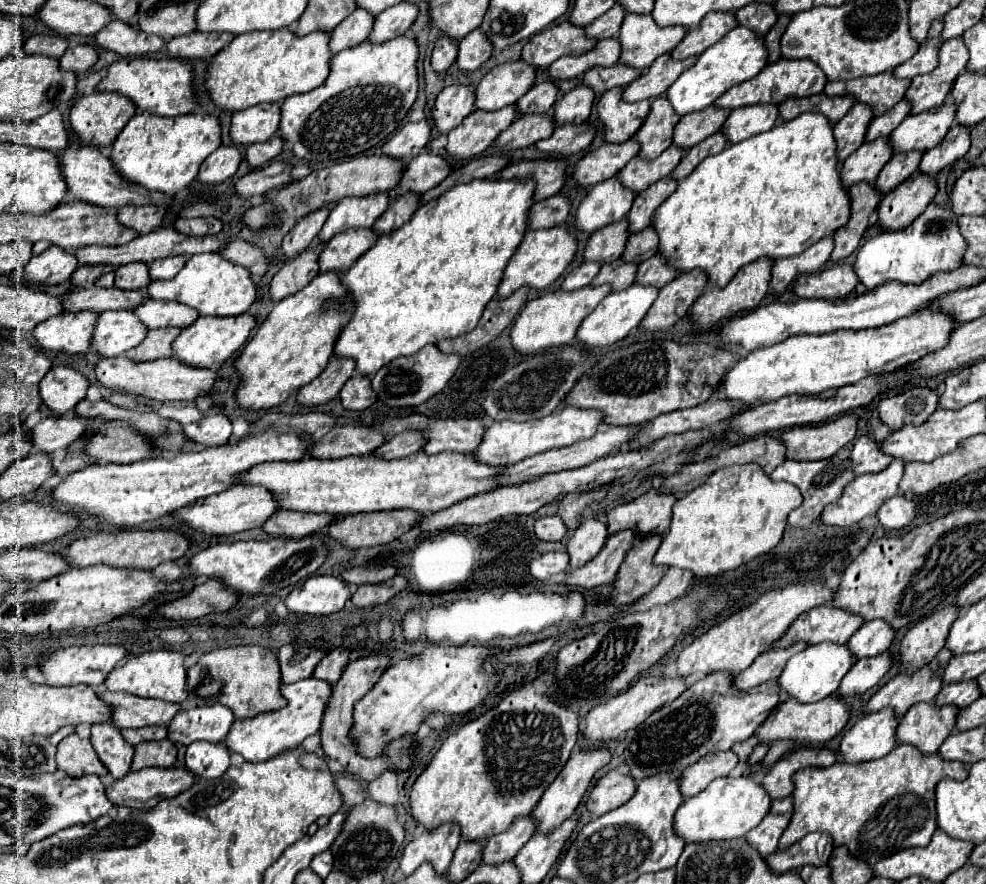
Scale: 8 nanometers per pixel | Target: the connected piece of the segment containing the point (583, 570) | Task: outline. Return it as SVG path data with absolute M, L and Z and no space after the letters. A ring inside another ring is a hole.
M625 529L611 535L603 545L603 549L599 551L599 555L591 563L571 571L571 577L565 583L583 589L593 589L597 585L613 583L627 551L633 547L633 541L635 541L633 529Z

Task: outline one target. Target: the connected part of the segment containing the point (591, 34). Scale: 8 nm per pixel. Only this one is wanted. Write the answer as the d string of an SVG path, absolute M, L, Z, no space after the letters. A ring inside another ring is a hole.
M613 5L607 13L603 13L591 25L585 27L585 37L595 39L595 41L615 37L619 33L619 29L621 29L623 17L625 17L625 9L621 5Z

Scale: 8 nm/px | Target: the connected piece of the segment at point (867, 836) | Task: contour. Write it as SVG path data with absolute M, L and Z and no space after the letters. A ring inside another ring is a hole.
M897 745L883 759L865 761L859 765L835 763L827 769L803 769L793 775L793 817L779 839L779 851L801 841L805 835L819 831L833 839L833 845L847 847L849 855L873 867L877 861L887 859L909 847L927 847L935 833L935 785L941 779L965 779L967 765L959 761L943 761L937 755L921 755L911 745Z

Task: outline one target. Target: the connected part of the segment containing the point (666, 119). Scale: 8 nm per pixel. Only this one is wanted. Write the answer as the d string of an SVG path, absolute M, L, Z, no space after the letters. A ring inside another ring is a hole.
M657 97L651 101L651 111L639 131L631 137L641 145L637 157L645 161L653 161L659 157L669 145L671 145L671 135L673 127L679 121L675 113L671 113L671 105L667 105L665 97Z

